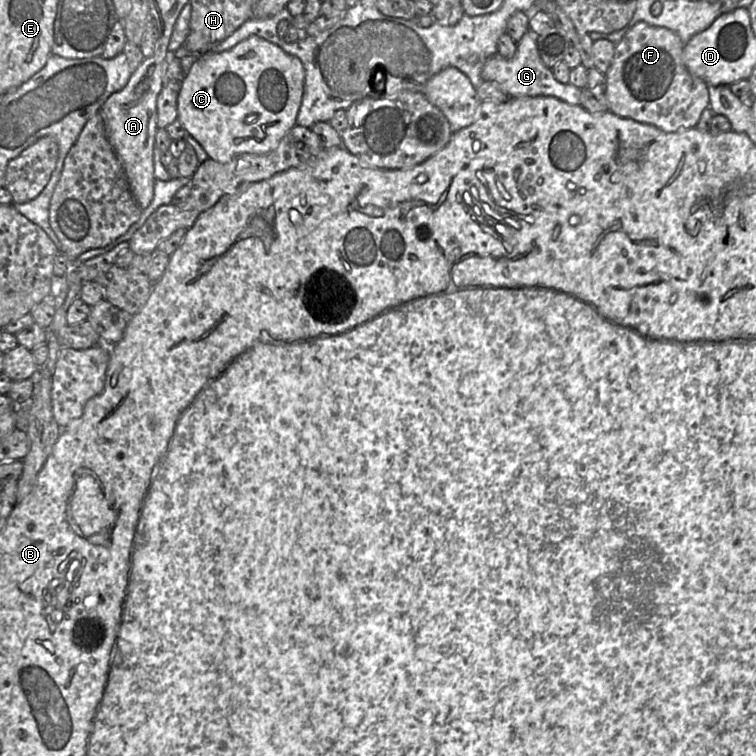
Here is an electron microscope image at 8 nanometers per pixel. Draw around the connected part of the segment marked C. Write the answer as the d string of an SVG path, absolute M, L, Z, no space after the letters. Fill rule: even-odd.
M252 35L230 50L199 56L186 74L178 96L178 120L215 161L228 163L244 153L267 154L296 125L304 81L305 69L299 58L266 39Z

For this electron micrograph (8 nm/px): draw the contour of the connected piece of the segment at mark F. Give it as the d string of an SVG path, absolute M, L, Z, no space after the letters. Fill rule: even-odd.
M636 23L615 45L614 57L605 73L605 96L610 112L623 119L633 120L672 133L695 128L702 112L709 107L708 84L692 75L683 63L683 47L678 35L664 27Z

